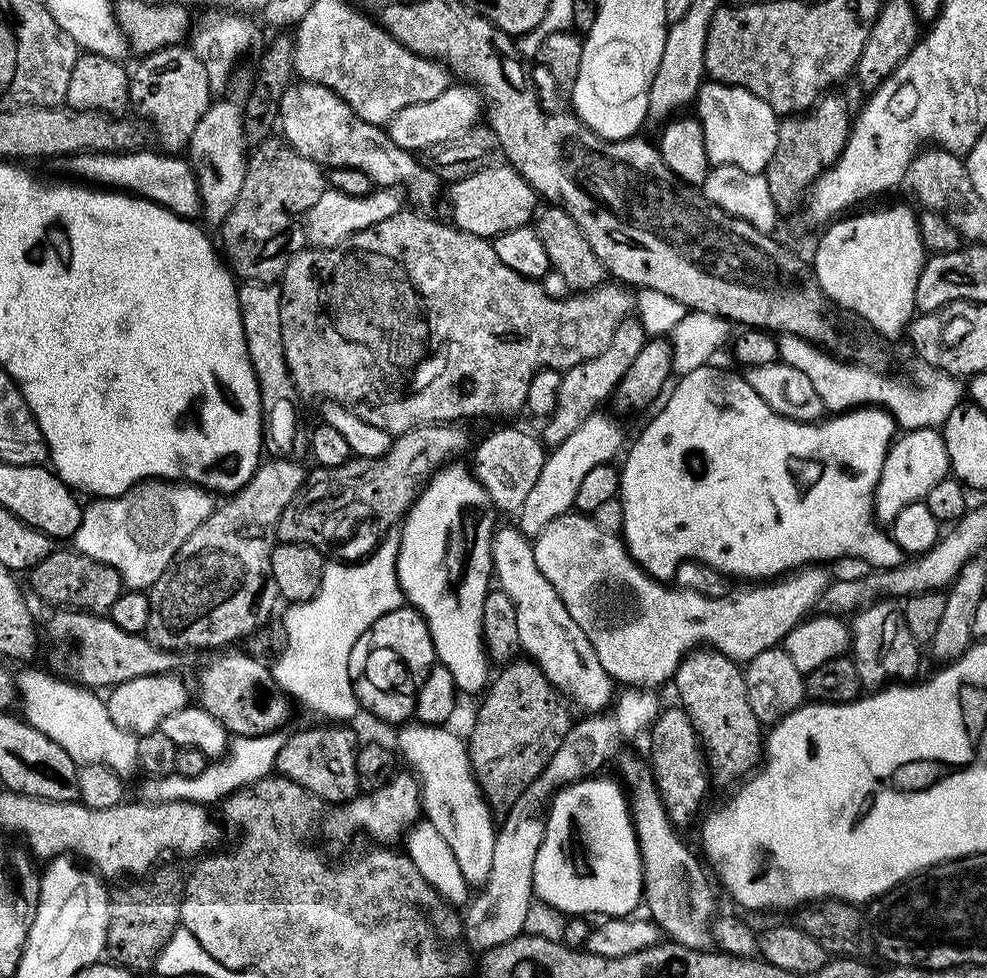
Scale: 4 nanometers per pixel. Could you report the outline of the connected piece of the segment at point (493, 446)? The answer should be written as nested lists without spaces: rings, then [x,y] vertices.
[[[500,428],[497,432],[490,433],[477,446],[476,453],[475,448],[471,453],[471,471],[501,513],[519,513],[522,502],[526,502],[530,489],[534,487],[534,482],[538,482],[538,474],[542,474],[546,448],[537,437],[536,440],[520,428]]]

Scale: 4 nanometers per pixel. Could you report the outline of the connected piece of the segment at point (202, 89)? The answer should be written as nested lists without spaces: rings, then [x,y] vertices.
[[[188,46],[160,48],[139,57],[140,65],[130,72],[128,95],[131,103],[152,123],[156,140],[161,149],[169,154],[187,149],[190,138],[197,128],[202,114],[206,114],[214,93],[206,78],[206,66]]]

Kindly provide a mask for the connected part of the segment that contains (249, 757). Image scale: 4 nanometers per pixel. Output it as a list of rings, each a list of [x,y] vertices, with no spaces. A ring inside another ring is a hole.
[[[283,731],[261,736],[238,736],[229,743],[227,753],[213,759],[197,777],[182,777],[177,774],[148,778],[140,788],[139,799],[149,804],[169,804],[179,800],[190,800],[194,804],[212,806],[239,788],[247,788],[262,778],[273,775],[278,750],[282,750],[286,739]]]

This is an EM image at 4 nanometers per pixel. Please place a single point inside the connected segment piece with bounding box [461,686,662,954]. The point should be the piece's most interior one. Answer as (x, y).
(498, 914)

